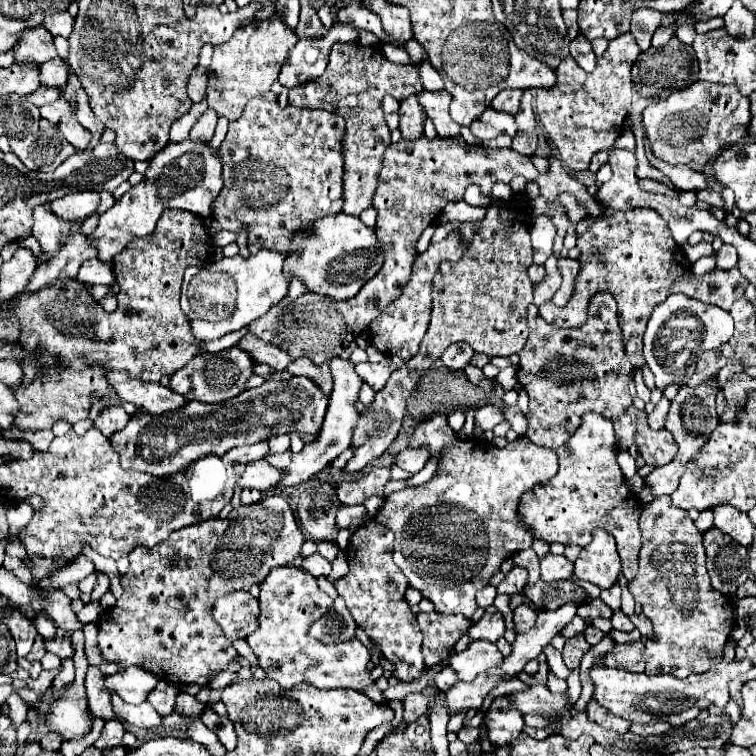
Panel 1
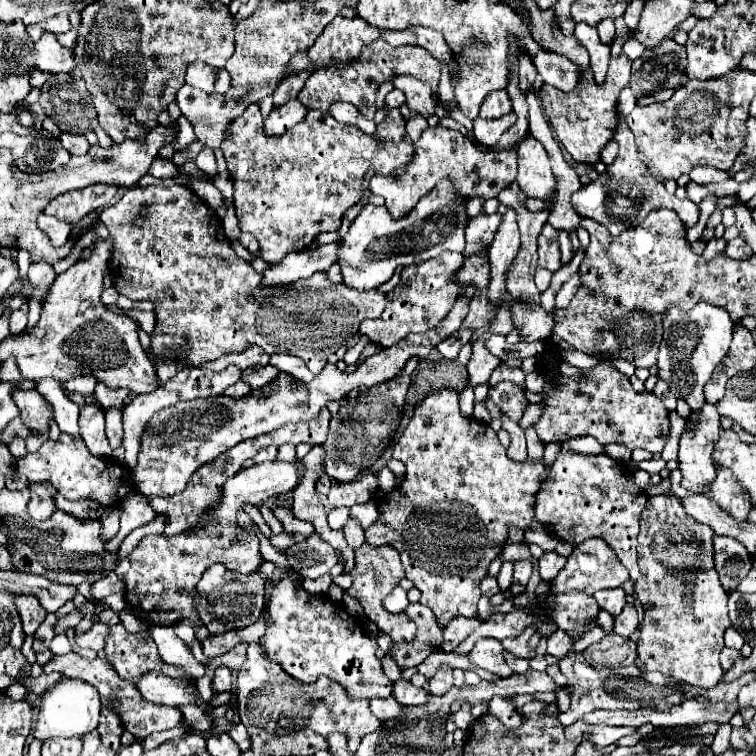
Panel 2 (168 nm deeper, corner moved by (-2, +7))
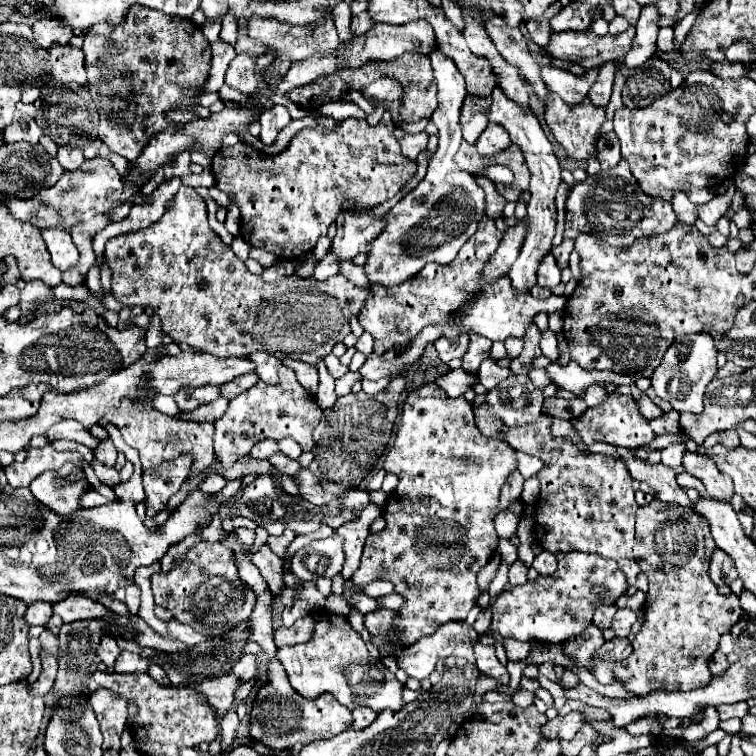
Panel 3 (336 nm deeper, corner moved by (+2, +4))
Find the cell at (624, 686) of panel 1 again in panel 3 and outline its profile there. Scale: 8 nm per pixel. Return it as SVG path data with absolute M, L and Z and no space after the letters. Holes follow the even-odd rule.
M569 713L565 717L555 717L551 721L547 721L543 727L541 727L541 735L545 739L557 739L557 741L563 741L563 739L573 739L575 733L579 731L579 727L583 725L583 715L581 713Z

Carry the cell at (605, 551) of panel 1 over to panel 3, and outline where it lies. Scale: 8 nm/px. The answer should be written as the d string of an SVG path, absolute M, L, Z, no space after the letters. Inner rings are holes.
M573 551L559 561L555 575L537 577L537 581L527 581L521 587L505 589L497 601L491 603L491 631L517 641L537 639L551 645L561 645L569 637L579 635L589 627L589 621L599 605L613 605L625 591L627 581L615 561Z

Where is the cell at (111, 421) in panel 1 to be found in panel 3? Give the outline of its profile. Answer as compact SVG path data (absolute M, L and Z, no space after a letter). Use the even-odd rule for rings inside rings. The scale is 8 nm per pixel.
M111 439L103 441L97 449L95 449L95 459L99 463L103 463L105 467L115 467L115 461L117 461L117 449L113 447Z

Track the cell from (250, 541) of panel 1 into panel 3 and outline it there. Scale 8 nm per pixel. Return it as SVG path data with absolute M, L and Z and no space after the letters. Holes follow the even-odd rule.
M123 651L117 661L115 661L115 671L117 673L135 673L135 671L147 671L147 667L151 665L149 659L143 659L137 653L129 653Z

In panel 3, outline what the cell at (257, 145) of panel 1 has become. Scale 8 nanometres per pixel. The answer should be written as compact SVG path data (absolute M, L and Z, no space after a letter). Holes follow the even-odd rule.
M385 111L375 127L347 119L337 129L303 129L279 155L265 155L251 145L237 143L213 155L211 171L215 185L231 195L241 211L241 237L251 247L267 249L283 259L299 259L313 251L321 235L327 235L345 197L357 197L361 205L379 205L413 179L415 161L401 157L393 131L391 113Z

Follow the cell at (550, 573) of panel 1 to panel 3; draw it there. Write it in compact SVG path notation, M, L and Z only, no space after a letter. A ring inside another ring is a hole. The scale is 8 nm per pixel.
M541 551L539 555L535 555L531 567L539 573L539 575L553 575L557 571L557 559L553 553L549 551Z

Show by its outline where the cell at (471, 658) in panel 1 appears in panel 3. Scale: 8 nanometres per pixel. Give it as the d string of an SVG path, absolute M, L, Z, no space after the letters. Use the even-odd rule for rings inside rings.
M475 643L475 659L477 659L477 667L483 675L489 675L493 679L497 679L501 685L509 683L509 673L505 669L505 665L499 663L499 659L495 657L495 647L493 645L481 645Z

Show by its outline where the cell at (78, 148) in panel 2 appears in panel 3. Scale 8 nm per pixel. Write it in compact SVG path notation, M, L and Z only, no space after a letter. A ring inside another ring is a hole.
M59 147L57 161L61 163L61 167L65 167L65 171L75 171L81 167L85 157L83 157L81 149L77 149L77 147Z

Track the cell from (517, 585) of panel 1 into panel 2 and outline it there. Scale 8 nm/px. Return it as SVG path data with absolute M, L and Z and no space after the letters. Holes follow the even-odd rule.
M519 560L519 562L515 562L513 582L525 586L525 584L529 582L529 578L531 578L531 572L533 572L533 564L531 564L531 560Z

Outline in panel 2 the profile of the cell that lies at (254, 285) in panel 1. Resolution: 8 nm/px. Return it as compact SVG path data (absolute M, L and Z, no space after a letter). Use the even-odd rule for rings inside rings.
M339 242L321 246L317 250L293 250L283 256L279 262L273 262L263 270L261 290L269 286L283 286L293 284L301 278L309 278L313 272L327 270L337 260L337 246Z

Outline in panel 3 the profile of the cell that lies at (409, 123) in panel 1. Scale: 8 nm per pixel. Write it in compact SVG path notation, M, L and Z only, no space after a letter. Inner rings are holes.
M395 129L395 139L399 141L401 145L401 153L415 161L417 155L427 147L427 141L429 141L429 135L423 131L423 133L405 133L401 129Z

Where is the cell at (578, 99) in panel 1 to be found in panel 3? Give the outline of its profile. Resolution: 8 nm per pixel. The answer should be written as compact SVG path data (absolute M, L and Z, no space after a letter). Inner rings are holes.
M551 95L545 121L567 155L573 159L589 159L595 155L597 131L605 121L605 109L595 107L589 99L571 107L557 95Z

